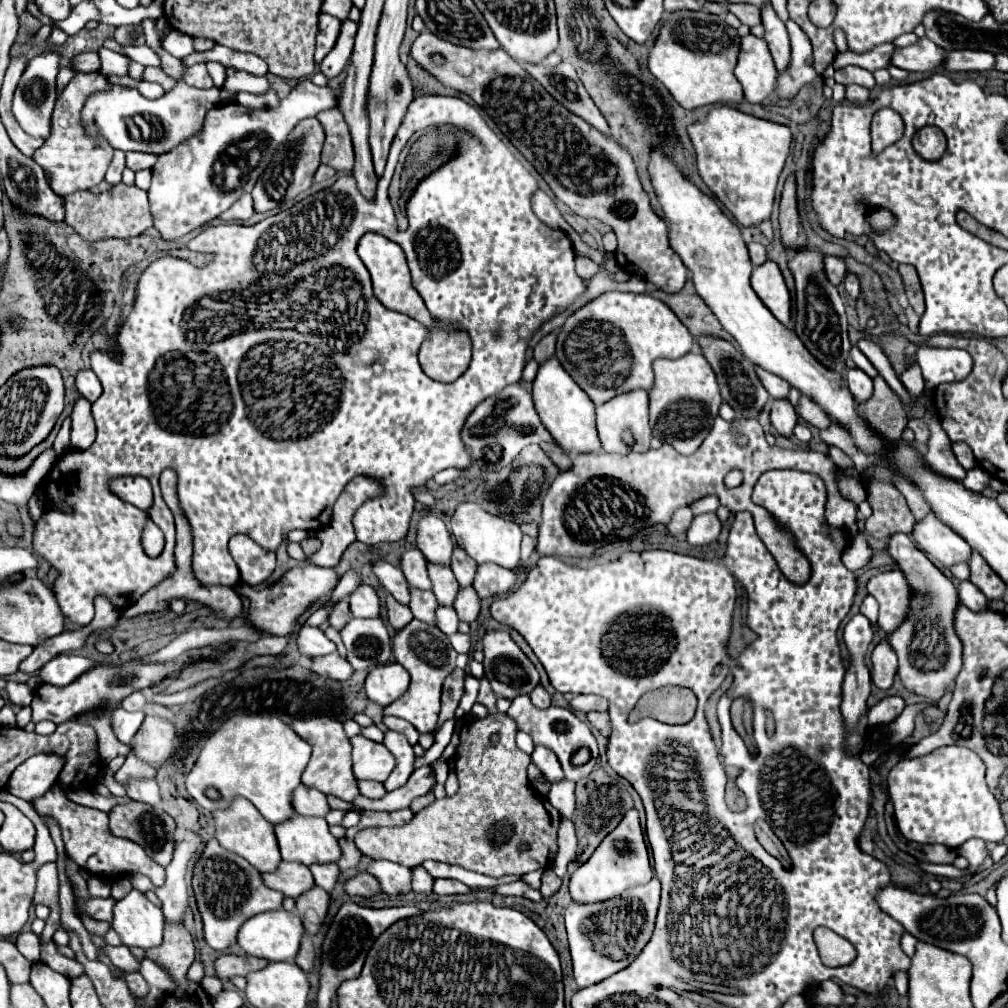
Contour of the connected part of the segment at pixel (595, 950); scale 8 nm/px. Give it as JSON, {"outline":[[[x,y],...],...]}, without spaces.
{"outline":[[[653,876],[647,884],[629,888],[621,896],[597,902],[579,904],[571,902],[565,910],[565,926],[569,936],[569,952],[573,960],[573,978],[579,988],[597,984],[615,972],[627,968],[651,938],[655,916],[659,908],[661,884]]]}

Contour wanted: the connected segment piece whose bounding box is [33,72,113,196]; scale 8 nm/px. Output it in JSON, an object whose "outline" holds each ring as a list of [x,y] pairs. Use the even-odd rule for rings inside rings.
{"outline":[[[79,72],[67,84],[65,92],[61,92],[57,98],[53,120],[51,120],[51,134],[45,140],[45,144],[35,152],[33,158],[35,158],[35,162],[41,164],[41,168],[45,172],[51,172],[51,188],[55,192],[59,192],[61,196],[77,192],[77,190],[89,190],[105,178],[107,166],[113,158],[113,148],[103,138],[95,138],[85,132],[83,122],[81,122],[81,110],[83,110],[83,104],[89,94],[105,92],[109,88],[111,88],[111,84],[107,84],[105,76],[101,76],[97,72],[95,74]]]}

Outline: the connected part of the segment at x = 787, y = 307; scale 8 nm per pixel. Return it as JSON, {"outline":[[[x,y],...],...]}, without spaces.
{"outline":[[[767,260],[765,264],[753,268],[751,288],[781,324],[791,324],[791,296],[775,262]]]}

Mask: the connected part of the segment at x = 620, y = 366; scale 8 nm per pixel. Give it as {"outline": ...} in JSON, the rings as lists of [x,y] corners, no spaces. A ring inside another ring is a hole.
{"outline":[[[603,292],[593,298],[579,310],[575,310],[563,328],[557,334],[557,350],[561,366],[571,374],[571,378],[587,392],[595,406],[611,400],[611,396],[619,396],[623,392],[643,388],[649,390],[653,384],[651,364],[657,358],[681,358],[691,352],[695,346],[693,336],[683,326],[683,322],[671,312],[667,304],[649,296],[649,294],[625,294],[625,292]]]}

